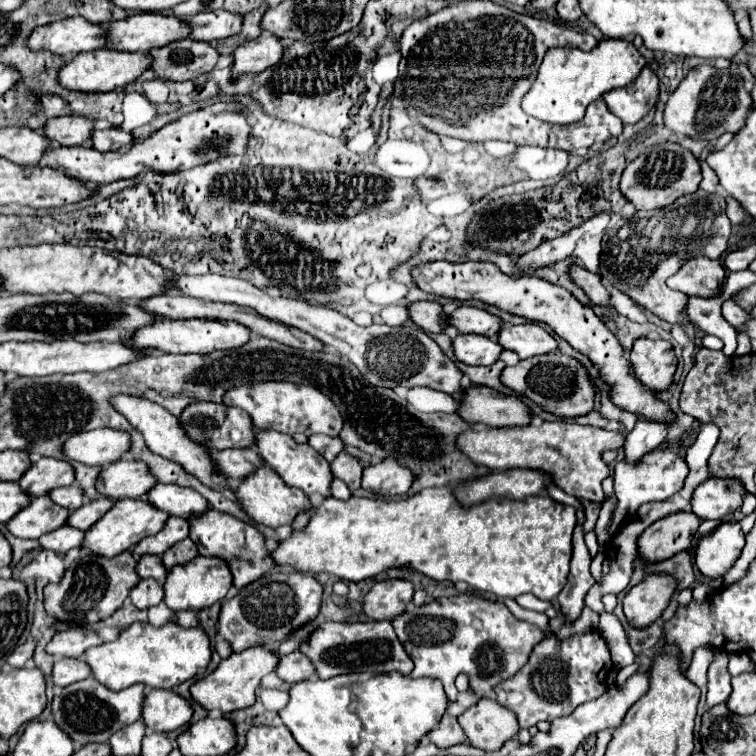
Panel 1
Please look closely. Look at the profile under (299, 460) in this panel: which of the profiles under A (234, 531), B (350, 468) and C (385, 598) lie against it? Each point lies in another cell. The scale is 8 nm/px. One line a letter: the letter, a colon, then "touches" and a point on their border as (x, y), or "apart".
A: apart
B: touches (330, 469)
C: apart

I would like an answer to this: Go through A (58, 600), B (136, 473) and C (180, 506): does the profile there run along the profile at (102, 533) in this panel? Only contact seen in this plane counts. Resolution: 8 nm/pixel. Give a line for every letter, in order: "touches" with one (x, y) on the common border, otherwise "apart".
A: touches (102, 555)
B: touches (130, 497)
C: touches (156, 507)

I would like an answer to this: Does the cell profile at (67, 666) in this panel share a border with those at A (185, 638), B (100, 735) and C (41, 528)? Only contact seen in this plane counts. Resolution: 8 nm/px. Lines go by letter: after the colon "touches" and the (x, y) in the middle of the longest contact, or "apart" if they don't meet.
A: touches (87, 665)
B: touches (73, 682)
C: apart

